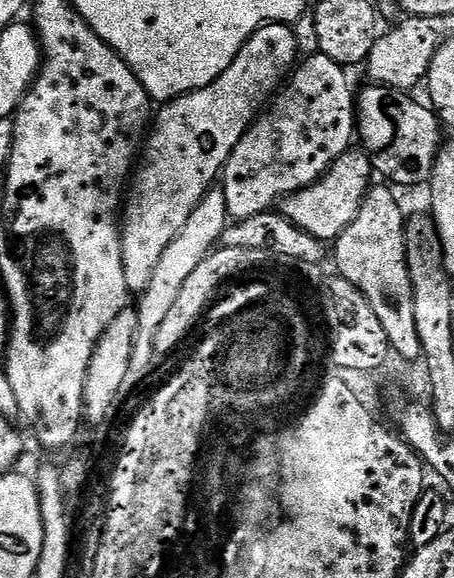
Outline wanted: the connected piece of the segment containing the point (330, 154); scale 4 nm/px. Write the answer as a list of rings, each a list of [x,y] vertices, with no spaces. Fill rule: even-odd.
[[[321,52],[304,60],[299,62],[298,68],[287,78],[283,88],[275,94],[271,104],[242,135],[238,147],[234,147],[230,159],[224,165],[222,195],[228,203],[229,218],[245,221],[251,216],[275,210],[284,198],[315,184],[346,150],[353,148],[354,138],[358,133],[358,122],[354,89],[352,93],[352,85],[344,74],[347,73],[345,66],[339,65]]]

